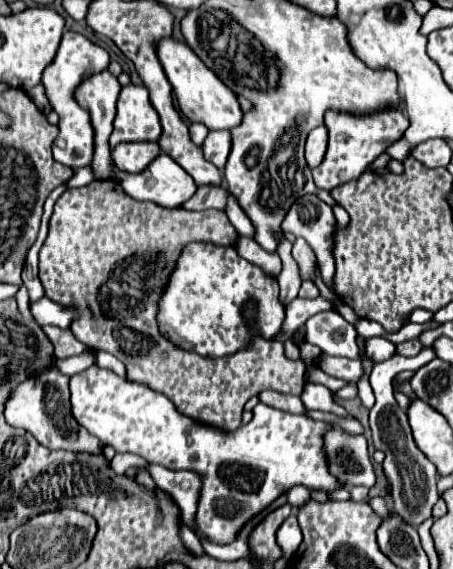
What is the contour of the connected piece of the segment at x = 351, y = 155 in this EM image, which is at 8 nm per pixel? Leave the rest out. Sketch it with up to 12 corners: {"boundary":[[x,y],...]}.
{"boundary":[[400,108],[372,116],[328,110],[328,164],[318,188],[358,178],[410,122]]}

